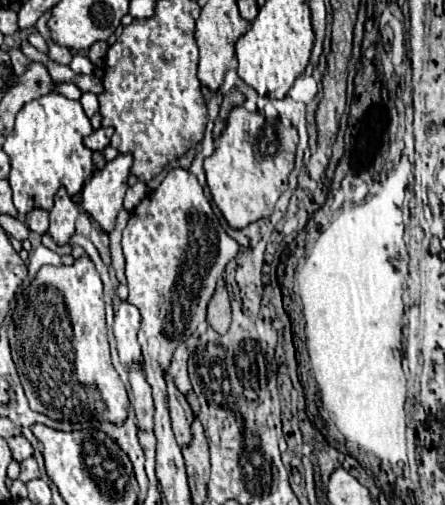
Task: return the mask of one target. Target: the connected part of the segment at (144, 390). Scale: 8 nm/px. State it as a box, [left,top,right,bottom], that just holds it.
[127,362,155,430]

